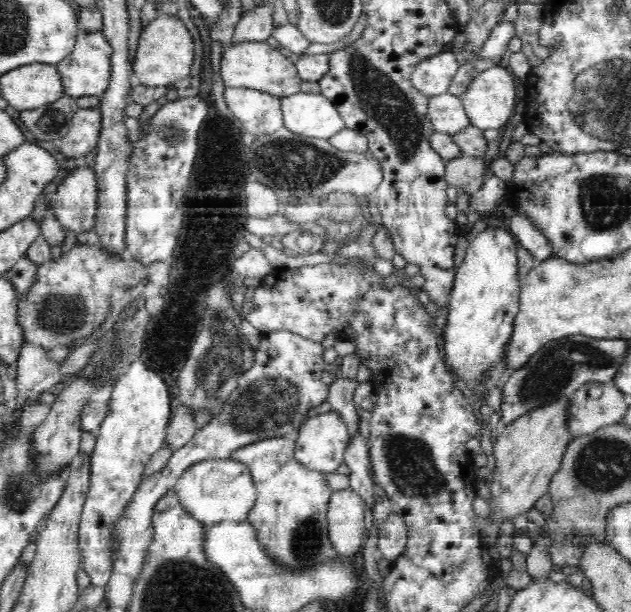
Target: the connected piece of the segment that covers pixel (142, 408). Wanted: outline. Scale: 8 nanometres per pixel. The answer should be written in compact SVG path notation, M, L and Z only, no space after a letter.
M128 363L125 373L108 395L110 408L103 418L91 456L90 490L84 501L79 525L81 567L89 575L93 587L103 587L114 573L117 553L115 525L127 511L151 456L164 446L166 430L172 417L169 390L165 380L143 363Z

